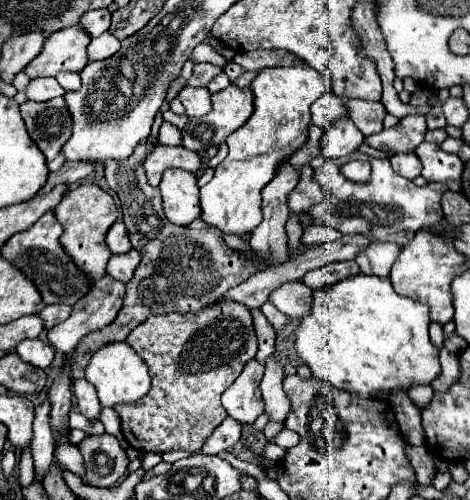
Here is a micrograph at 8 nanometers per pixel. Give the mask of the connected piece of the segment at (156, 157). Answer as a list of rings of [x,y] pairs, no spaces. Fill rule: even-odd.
[[[155,145],[147,153],[147,157],[143,161],[143,167],[145,167],[145,173],[147,173],[149,185],[157,187],[159,179],[161,179],[161,173],[167,167],[179,167],[179,169],[195,173],[199,169],[199,161],[201,161],[201,157],[197,153],[193,153],[193,151],[187,151],[185,147]]]

